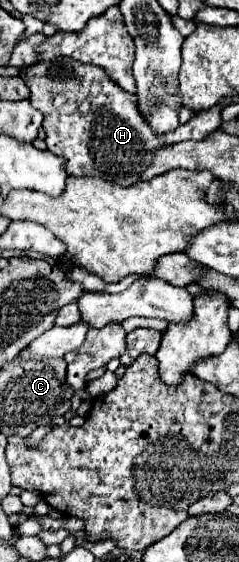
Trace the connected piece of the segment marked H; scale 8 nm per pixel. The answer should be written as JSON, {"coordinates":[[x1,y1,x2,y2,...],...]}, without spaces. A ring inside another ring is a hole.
{"coordinates":[[65,57,25,67,21,69,21,79,31,89,31,105,43,113,47,149,67,159,67,173,73,177,89,175,117,185,133,185,141,181,141,171,153,161,155,147,167,147,187,139,201,141,221,121,223,105,217,105,193,115,189,123,179,125,169,135,153,135,149,123,141,119,135,95,125,93,109,81,103,69]]}

